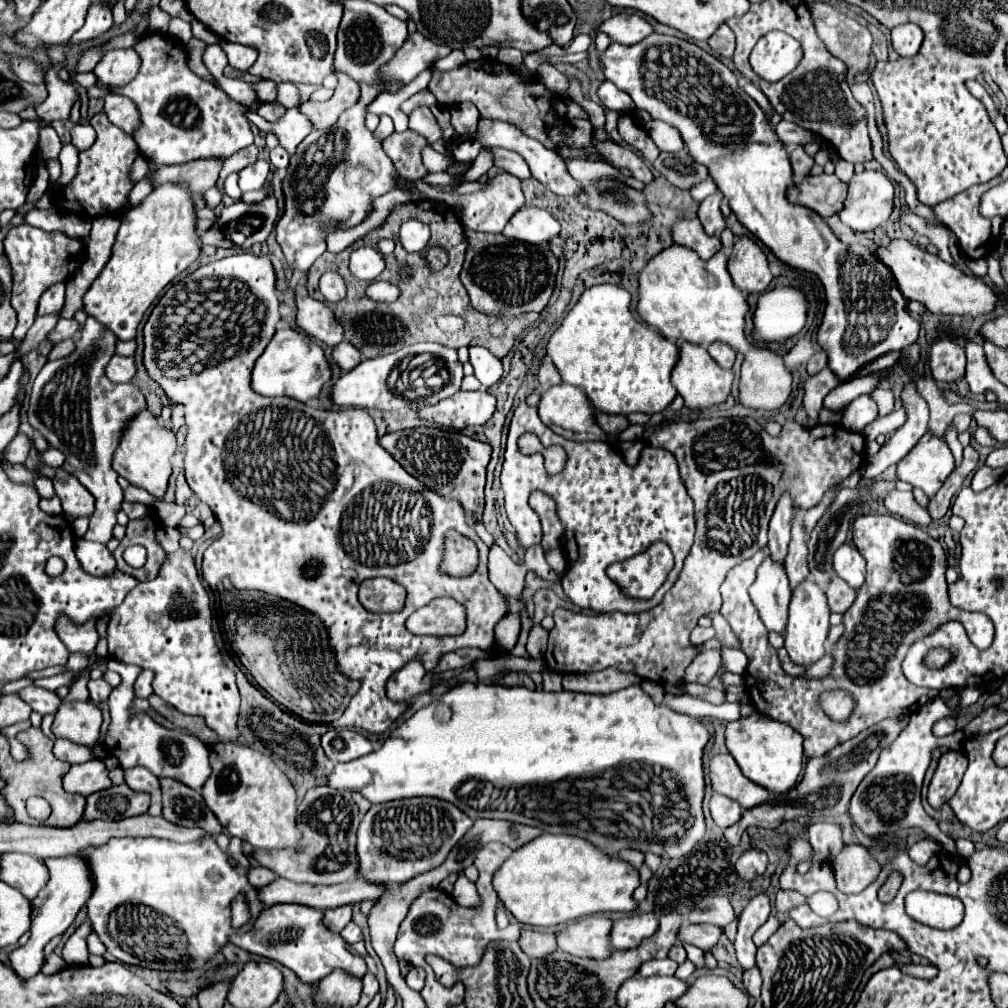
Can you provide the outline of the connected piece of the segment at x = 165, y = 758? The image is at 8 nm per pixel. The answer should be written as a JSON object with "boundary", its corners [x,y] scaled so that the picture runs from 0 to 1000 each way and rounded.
{"boundary":[[[108,654],[106,662],[110,666],[116,666],[120,670],[120,678],[110,686],[106,697],[110,705],[110,719],[104,727],[104,741],[108,749],[118,753],[118,759],[122,763],[130,761],[146,761],[156,771],[170,771],[180,775],[182,779],[197,785],[203,777],[203,773],[209,769],[207,759],[207,743],[203,737],[199,737],[195,731],[191,731],[184,723],[166,723],[158,717],[154,717],[146,707],[130,707],[130,697],[134,693],[134,676],[138,668],[142,666],[136,660],[126,660],[116,654]]]}

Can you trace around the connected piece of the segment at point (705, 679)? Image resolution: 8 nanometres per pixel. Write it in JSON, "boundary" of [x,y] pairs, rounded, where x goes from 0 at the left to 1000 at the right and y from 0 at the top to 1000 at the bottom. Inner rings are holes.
{"boundary":[[[715,644],[695,646],[680,666],[680,678],[701,680],[715,664]]]}

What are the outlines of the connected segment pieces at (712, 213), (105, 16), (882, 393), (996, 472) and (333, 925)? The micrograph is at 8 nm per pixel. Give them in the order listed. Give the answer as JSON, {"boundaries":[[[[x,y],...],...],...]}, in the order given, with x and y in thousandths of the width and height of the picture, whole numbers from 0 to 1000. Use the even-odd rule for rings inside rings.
{"boundaries":[[[[707,191],[703,193],[695,203],[693,203],[693,219],[697,221],[699,229],[703,233],[715,233],[715,229],[719,227],[719,217],[717,211],[713,207],[713,199],[715,199],[715,191]]],[[[94,1],[86,13],[86,21],[84,25],[70,37],[70,41],[66,45],[74,45],[74,43],[82,43],[82,41],[90,41],[100,37],[108,27],[112,25],[112,17],[110,17],[110,9],[104,7],[100,1]]],[[[870,384],[864,388],[864,394],[866,398],[872,402],[872,414],[876,412],[882,412],[886,408],[886,390],[882,386],[876,386],[876,384]]],[[[975,461],[975,463],[971,463],[971,465],[967,467],[965,477],[963,477],[963,483],[973,487],[973,485],[989,479],[995,469],[997,469],[997,465],[983,465],[983,463],[977,463],[977,461]]],[[[338,898],[338,900],[332,900],[332,902],[324,902],[322,904],[322,918],[328,924],[336,926],[348,914],[348,904],[350,904],[350,898]]]]}

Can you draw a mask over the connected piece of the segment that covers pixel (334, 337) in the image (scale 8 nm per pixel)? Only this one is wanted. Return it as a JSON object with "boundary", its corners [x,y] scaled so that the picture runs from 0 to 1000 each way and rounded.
{"boundary":[[[299,271],[289,279],[289,285],[295,289],[295,322],[307,334],[320,338],[326,344],[332,344],[340,338],[340,324],[322,301],[313,299],[305,293],[303,277],[305,273]]]}

